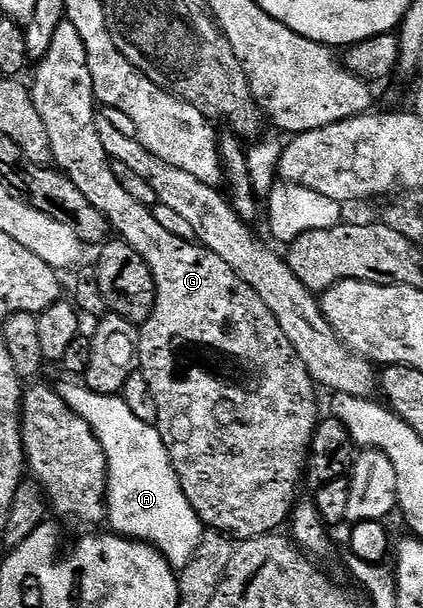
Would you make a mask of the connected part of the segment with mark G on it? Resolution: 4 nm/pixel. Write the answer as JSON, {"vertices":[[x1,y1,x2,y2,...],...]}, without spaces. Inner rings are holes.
{"vertices":[[64,20,60,23,60,27,56,27,56,35,52,38,52,47,48,47,48,55,44,55,41,61,33,66,33,69,34,81,32,80,30,85,30,94,36,103,36,111,40,111,40,119,44,119,48,140,52,143,53,164,61,169,68,179,72,179,72,183,76,183,80,195,84,195,84,199,88,199,88,203,92,203,92,207,96,207,96,211,100,211,100,215,108,219,111,230,121,240,127,241,132,251,137,251,140,259,144,259,144,263,148,263,152,271,152,279,156,283,156,303,152,315,140,326,137,368,144,375,144,379,148,379,148,387,152,387,152,399,156,399,156,411,158,412,156,428,164,439,164,443,170,447,170,458,174,464,174,470,180,479,180,487,184,487,184,495,188,495,188,503,192,503,192,511,196,511,196,515,202,520,207,530,225,533,239,542,250,541,254,537,264,537,281,530,278,528,281,525,283,528,289,522,294,506,300,500,298,488,302,485,302,476,305,478,308,473,310,444,320,420,317,393,319,390,316,388,312,375,309,374,308,367,304,365,304,360,288,341,287,335,284,335,284,331,280,329,275,315,272,315,272,311,264,305,264,300,260,299,256,291,244,283,243,279,240,279,237,273,232,271,223,259,220,259,220,256,213,254,202,244,180,239,166,228,160,227,159,223,156,223,151,206,136,203,136,199,132,199,132,195,128,195,128,191,120,187,120,179,116,179,110,156,104,151,100,143,100,135,94,126,96,98,92,71,88,71,88,51,84,51,84,39,80,39,80,31,76,31,76,27,72,27,70,21]]}

